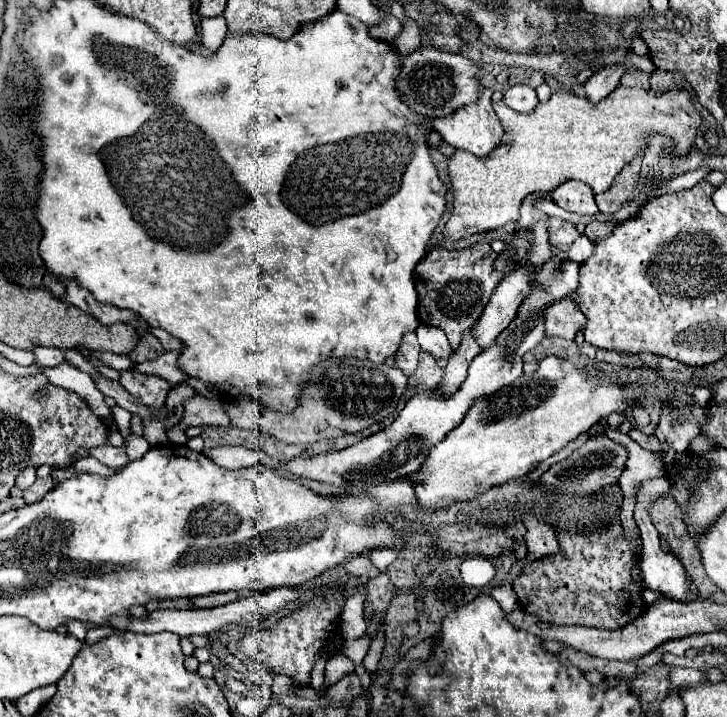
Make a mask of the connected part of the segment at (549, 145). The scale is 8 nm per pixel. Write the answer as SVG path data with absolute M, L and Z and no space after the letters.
M617 86L607 98L593 104L585 96L577 96L567 90L557 90L551 94L551 100L545 104L537 104L529 114L519 114L505 106L503 102L493 104L495 116L503 126L503 138L499 146L485 158L477 158L471 152L455 150L455 154L447 160L451 192L453 192L453 208L451 216L443 228L443 236L451 242L473 236L477 232L487 232L499 228L507 222L519 220L519 204L531 192L551 192L555 186L567 180L579 180L593 188L595 194L609 190L613 178L621 172L621 168L635 158L643 140L649 140L653 134L661 134L671 138L673 154L687 154L693 146L697 126L701 122L699 112L695 110L689 94L685 90L667 90L663 94L643 88L625 88Z

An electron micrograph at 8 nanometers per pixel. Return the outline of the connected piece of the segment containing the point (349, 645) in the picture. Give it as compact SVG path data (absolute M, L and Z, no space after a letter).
M361 636L361 638L355 638L355 640L345 640L345 644L343 644L343 654L345 654L347 658L351 658L353 664L361 664L363 658L367 656L369 644L371 644L371 638L369 638L369 636Z

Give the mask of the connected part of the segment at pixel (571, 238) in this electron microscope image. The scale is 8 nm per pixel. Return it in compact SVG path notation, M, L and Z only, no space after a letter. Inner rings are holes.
M549 218L549 240L553 246L567 250L581 234L577 232L575 224L565 222L561 218Z

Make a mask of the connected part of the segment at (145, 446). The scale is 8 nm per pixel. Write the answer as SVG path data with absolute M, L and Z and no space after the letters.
M129 432L127 442L125 442L125 448L127 448L127 452L129 452L131 458L133 458L133 456L141 456L141 458L143 458L143 454L145 454L151 446L149 446L149 442L147 442L143 436L137 436L137 434L131 434L131 432Z

